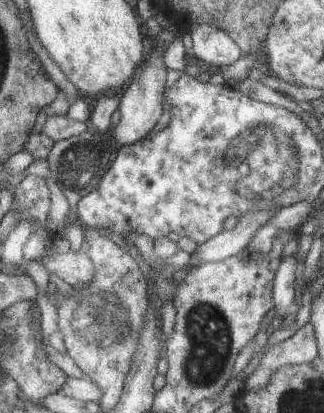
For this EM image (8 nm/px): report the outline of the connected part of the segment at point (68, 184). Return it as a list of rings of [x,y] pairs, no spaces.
[[[92,128],[80,135],[72,136],[65,140],[58,140],[54,143],[47,155],[49,171],[51,178],[57,183],[68,200],[70,207],[68,217],[70,217],[70,213],[79,215],[78,203],[80,203],[80,199],[98,189],[100,180],[110,169],[114,158],[117,156],[119,147],[118,141],[114,139],[111,130],[106,134],[102,134],[93,131]]]

